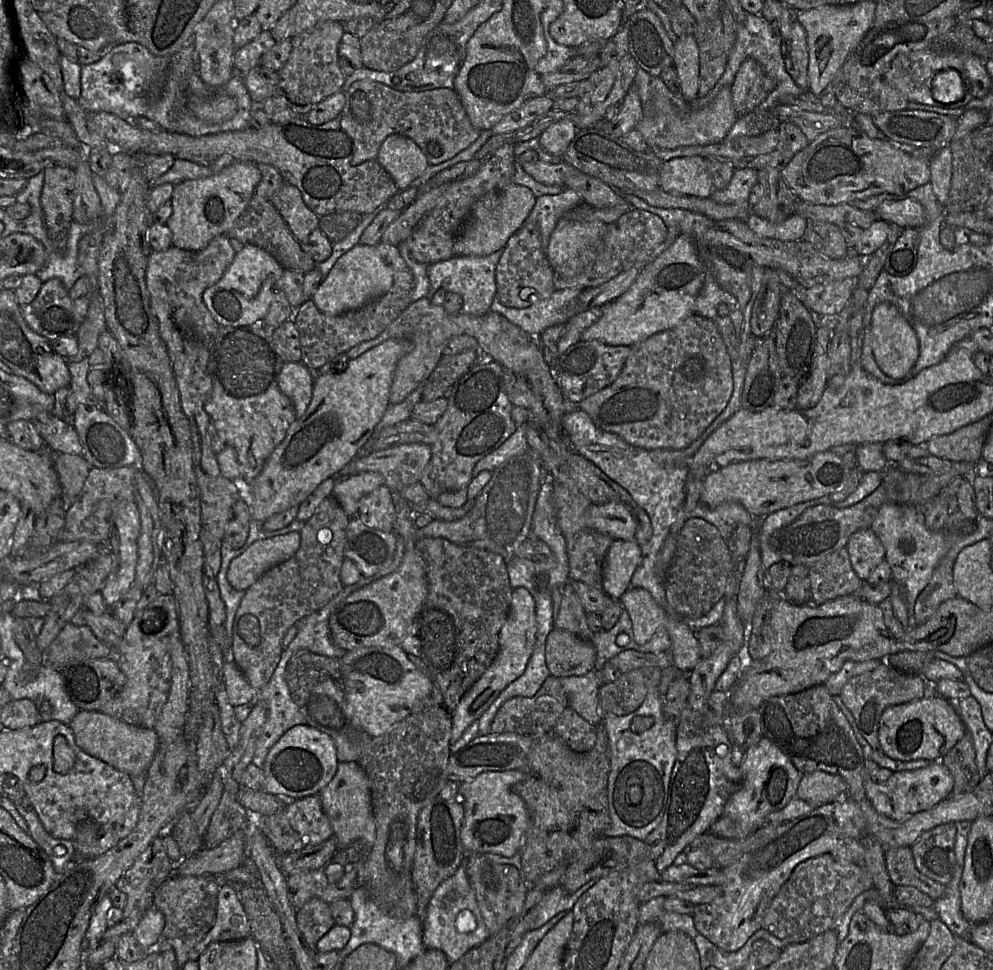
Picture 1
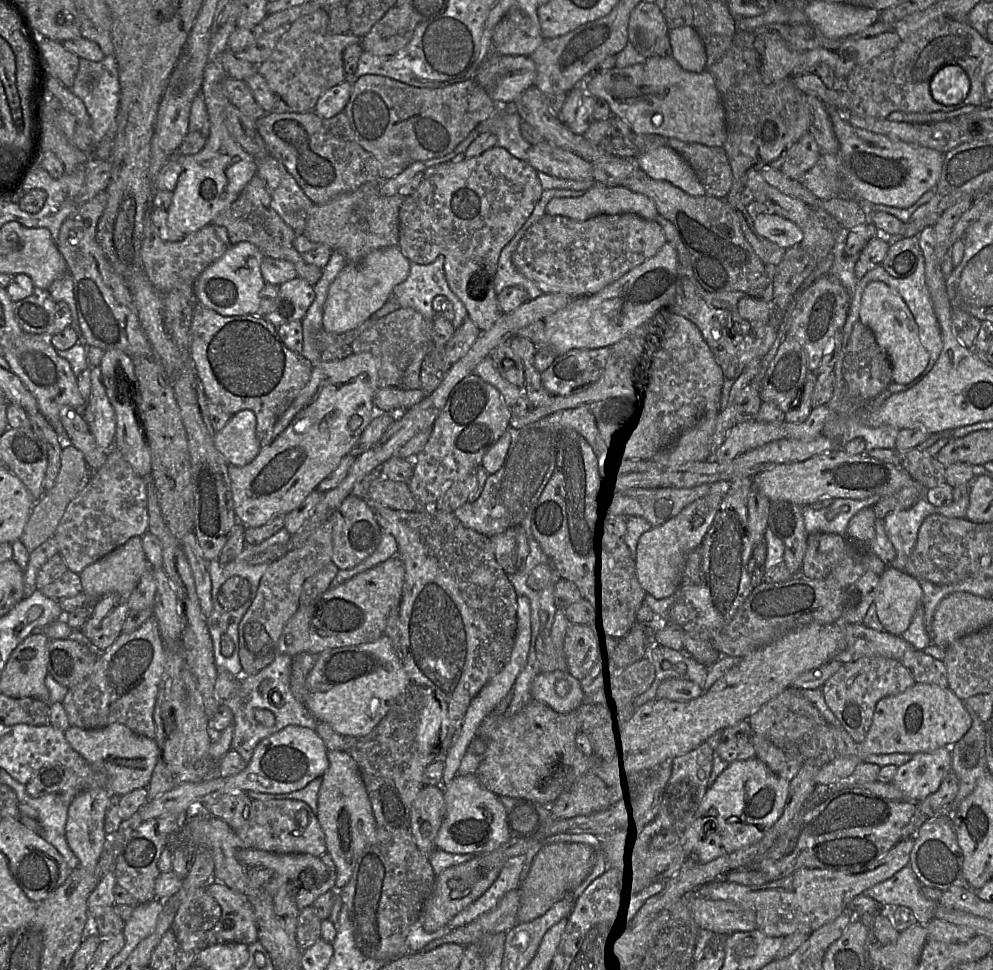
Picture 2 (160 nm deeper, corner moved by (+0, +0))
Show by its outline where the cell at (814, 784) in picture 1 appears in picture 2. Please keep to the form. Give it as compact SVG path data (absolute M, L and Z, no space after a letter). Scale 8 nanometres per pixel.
M916 683L902 693L881 699L875 708L872 725L864 741L857 743L856 753L837 756L822 765L815 775L816 786L837 786L849 781L855 768L872 754L906 753L915 755L959 742L972 726L965 703L949 688Z

